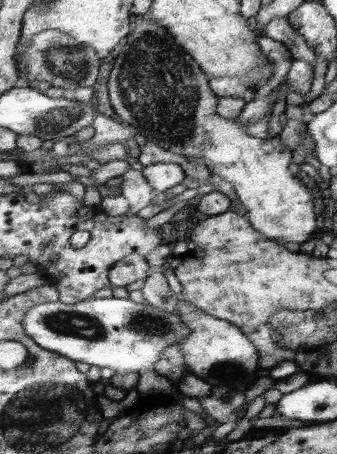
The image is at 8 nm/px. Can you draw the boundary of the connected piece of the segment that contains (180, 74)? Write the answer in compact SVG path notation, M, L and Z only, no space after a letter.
M139 16L136 22L136 27L133 29L133 32L130 32L126 36L126 38L126 46L122 48L120 55L115 58L113 69L110 73L111 76L109 76L109 80L107 80L109 101L111 107L114 109L114 113L117 114L118 119L124 124L131 125L139 135L143 135L147 140L147 144L153 144L167 151L182 154L182 156L187 158L195 157L203 159L205 167L207 167L211 173L216 174L233 185L235 194L237 194L239 198L239 202L242 202L242 206L247 209L245 215L251 221L252 227L256 229L257 232L263 234L263 236L267 236L269 240L273 240L273 242L277 242L277 244L281 244L281 246L285 246L286 243L296 243L301 245L311 240L311 232L313 232L315 226L317 226L317 222L315 222L313 196L309 194L307 187L303 186L299 180L295 180L293 174L289 172L287 166L289 166L289 162L291 162L291 150L285 148L285 145L281 143L281 139L275 137L271 140L263 140L263 138L249 136L249 134L245 132L245 128L239 126L239 124L235 122L235 119L227 120L227 117L221 117L217 112L218 97L213 92L212 85L210 84L211 80L206 76L200 65L197 64L197 61L189 53L185 53L181 50L180 45L177 44L177 40L174 39L174 36L163 25L157 24L151 19L146 19L145 16Z

